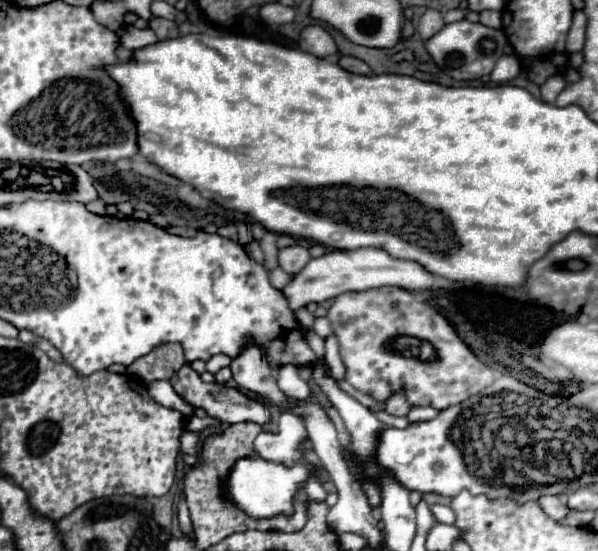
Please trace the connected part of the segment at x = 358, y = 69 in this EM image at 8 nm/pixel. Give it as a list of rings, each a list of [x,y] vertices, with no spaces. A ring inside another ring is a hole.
[[[341,56],[341,58],[339,58],[339,66],[345,68],[347,72],[353,72],[353,74],[371,74],[371,68],[369,68],[365,62],[357,60],[357,58]]]

